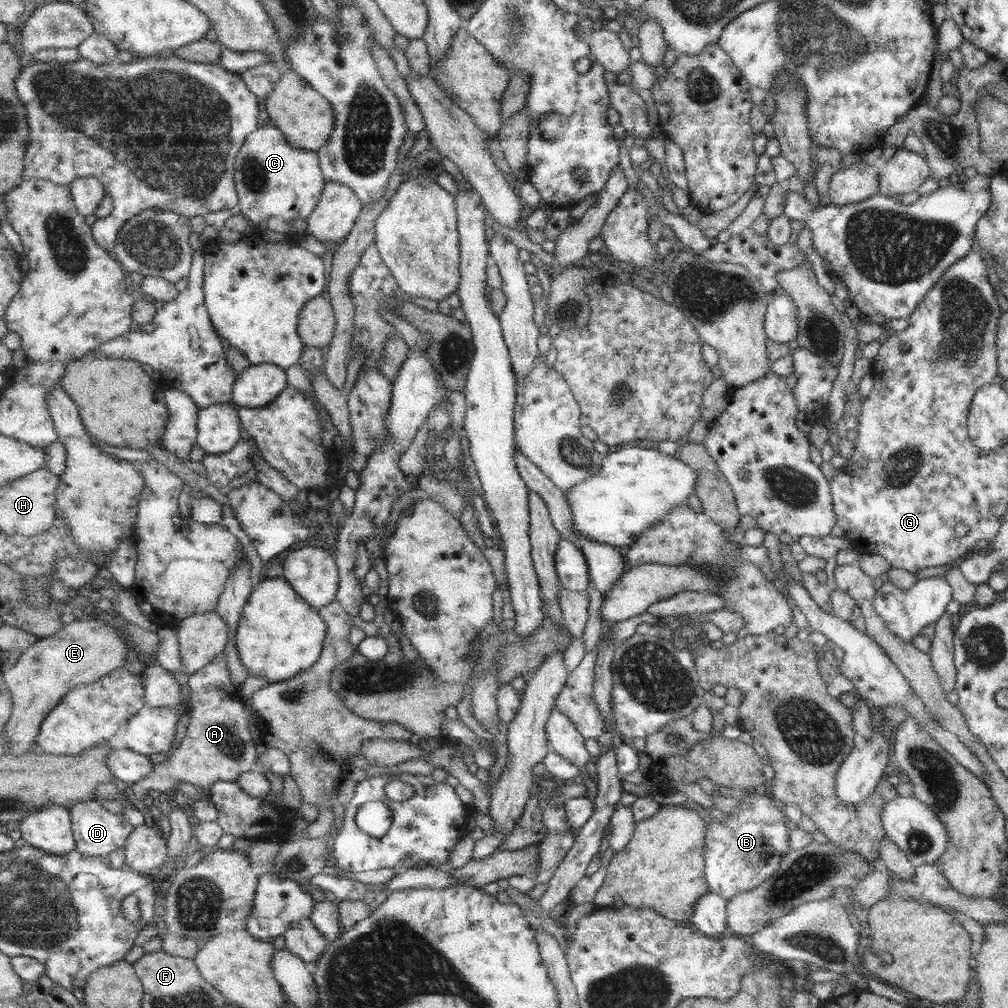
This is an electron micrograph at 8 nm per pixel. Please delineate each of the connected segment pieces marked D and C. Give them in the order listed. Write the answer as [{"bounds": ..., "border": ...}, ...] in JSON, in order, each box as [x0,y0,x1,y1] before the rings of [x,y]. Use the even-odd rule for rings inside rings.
[{"bounds":[69,799,135,858],"border":[[[96,799],[77,803],[69,809],[72,814],[72,829],[76,837],[76,848],[81,851],[81,854],[90,857],[107,858],[113,850],[127,844],[128,838],[135,828],[122,814],[118,815],[107,810]]]},{"bounds":[235,127,327,235],"border":[[[265,127],[261,130],[249,134],[245,140],[245,146],[241,148],[241,152],[236,158],[235,182],[238,193],[240,194],[239,209],[243,215],[246,215],[252,224],[261,231],[271,230],[281,232],[284,235],[293,232],[297,235],[308,233],[308,220],[316,209],[321,200],[322,194],[326,186],[327,180],[321,170],[320,158],[317,152],[309,152],[309,150],[301,150],[301,148],[293,147],[289,144],[283,131],[279,128]],[[277,188],[281,190],[293,190],[294,196],[267,196],[265,192],[275,192]]]}]

